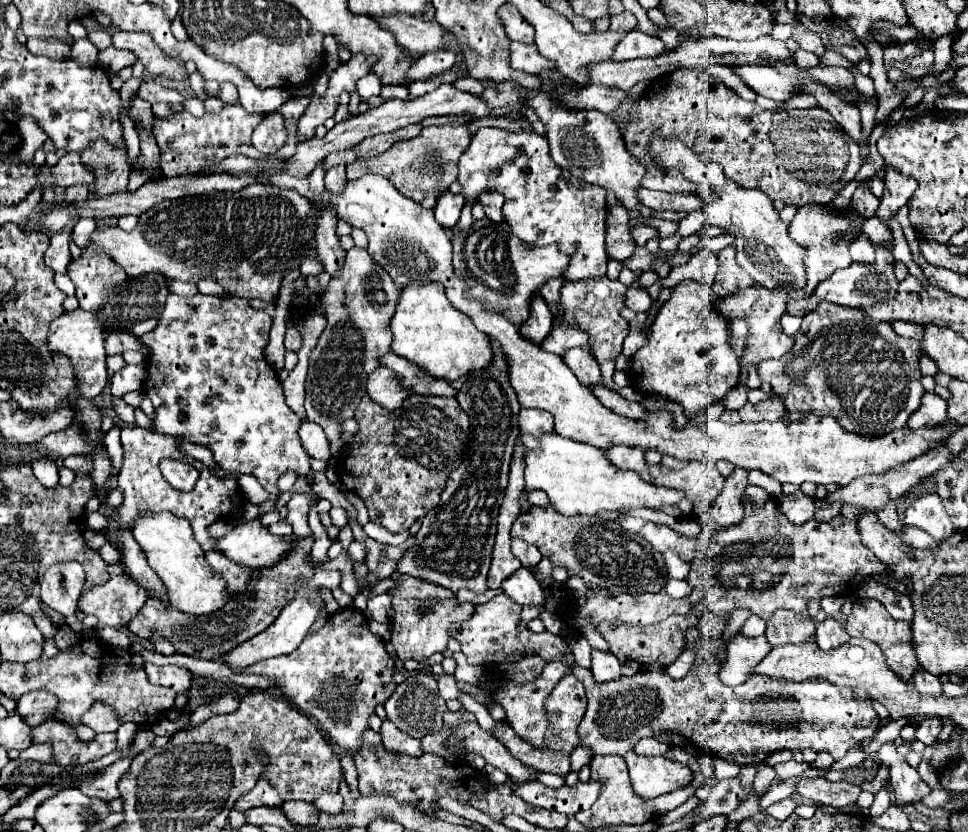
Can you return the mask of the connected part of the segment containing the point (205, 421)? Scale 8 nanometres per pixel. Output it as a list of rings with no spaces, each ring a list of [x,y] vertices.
[[[171,293],[157,329],[141,337],[141,343],[151,349],[143,391],[155,407],[155,431],[209,447],[215,461],[229,473],[251,473],[269,493],[269,499],[259,505],[263,515],[275,509],[281,495],[277,489],[281,473],[293,469],[307,475],[311,471],[309,455],[297,435],[301,419],[287,407],[277,373],[263,357],[271,323],[273,319],[267,313],[255,311],[249,301],[233,295],[215,297],[198,293],[185,299]]]

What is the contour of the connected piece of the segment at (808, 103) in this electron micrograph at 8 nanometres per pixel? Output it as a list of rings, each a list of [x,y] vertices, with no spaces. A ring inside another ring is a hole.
[[[810,94],[792,97],[786,104],[789,109],[806,109],[818,106],[816,98]]]

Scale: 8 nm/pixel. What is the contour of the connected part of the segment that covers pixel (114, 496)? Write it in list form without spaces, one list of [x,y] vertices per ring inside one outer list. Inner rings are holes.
[[[115,489],[115,491],[111,491],[111,493],[107,495],[107,503],[99,507],[99,513],[101,513],[101,515],[107,515],[111,509],[119,507],[121,503],[123,503],[123,495],[121,495],[119,489]]]

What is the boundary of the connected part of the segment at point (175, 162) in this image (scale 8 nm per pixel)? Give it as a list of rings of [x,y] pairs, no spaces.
[[[239,103],[225,105],[219,113],[205,113],[203,117],[193,117],[187,111],[173,113],[171,117],[155,117],[155,129],[153,135],[157,137],[157,143],[161,147],[161,169],[165,177],[179,177],[185,173],[197,173],[201,169],[207,169],[213,161],[221,161],[231,155],[245,155],[251,159],[265,159],[263,153],[259,153],[251,143],[253,129],[263,121],[263,113],[247,113]]]

